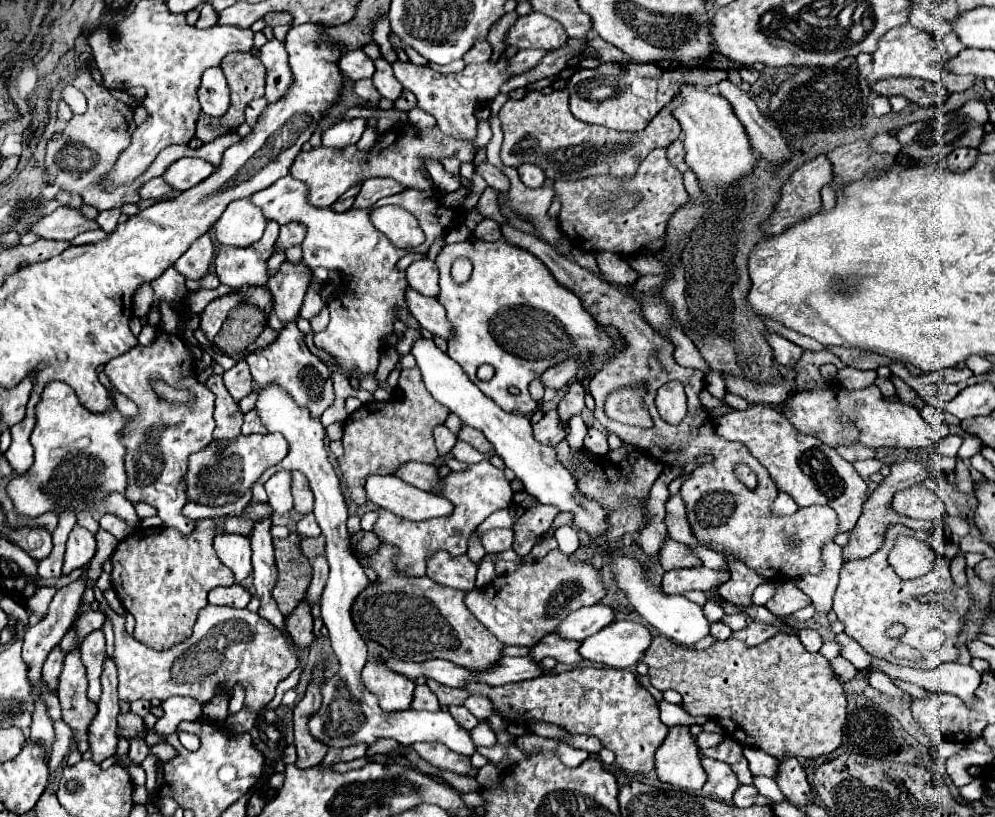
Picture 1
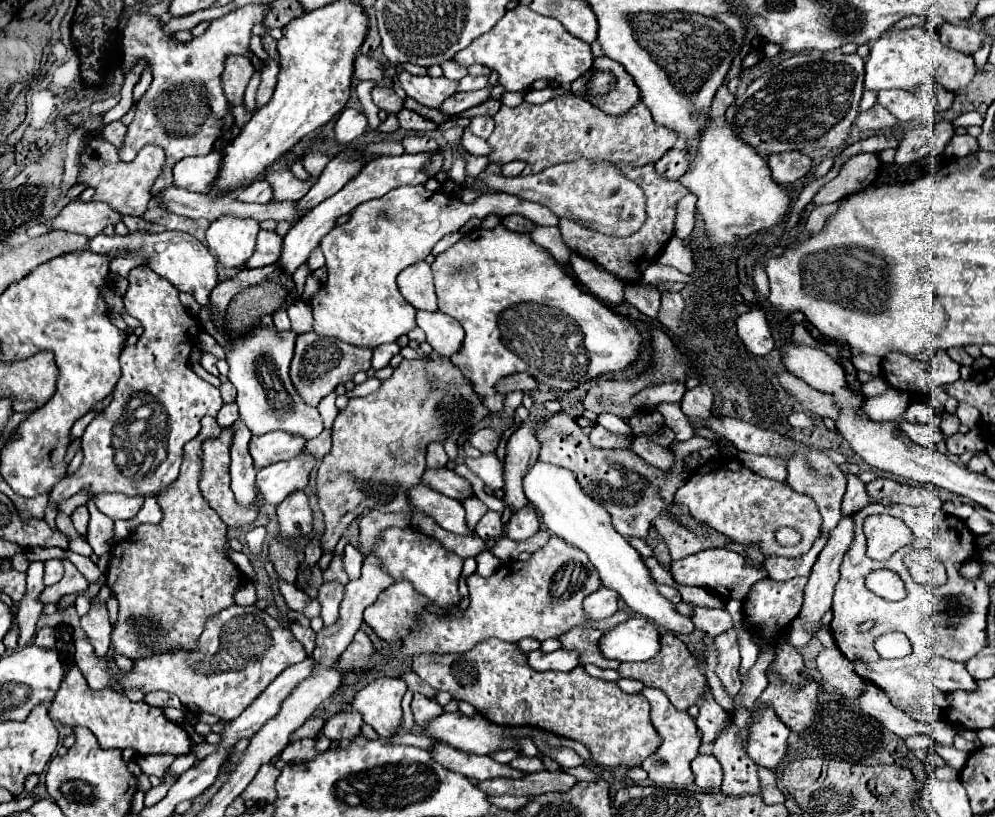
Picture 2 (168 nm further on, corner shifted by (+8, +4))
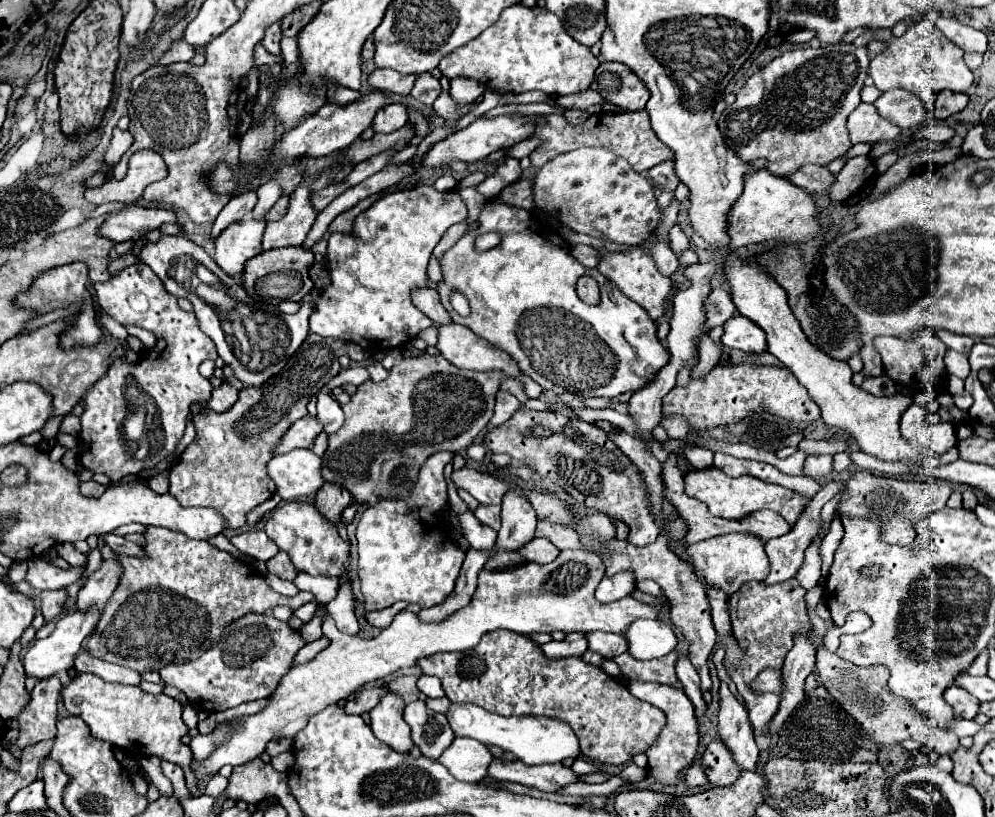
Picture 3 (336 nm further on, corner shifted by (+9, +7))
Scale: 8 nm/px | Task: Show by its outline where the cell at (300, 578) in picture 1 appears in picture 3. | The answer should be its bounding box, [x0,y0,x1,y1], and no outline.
[267,551,291,581]

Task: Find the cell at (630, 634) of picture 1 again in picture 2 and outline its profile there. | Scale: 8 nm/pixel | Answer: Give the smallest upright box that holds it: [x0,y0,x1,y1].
[598,616,660,662]

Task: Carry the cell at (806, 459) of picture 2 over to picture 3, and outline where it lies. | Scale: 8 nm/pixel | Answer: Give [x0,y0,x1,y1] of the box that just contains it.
[805,455,833,483]

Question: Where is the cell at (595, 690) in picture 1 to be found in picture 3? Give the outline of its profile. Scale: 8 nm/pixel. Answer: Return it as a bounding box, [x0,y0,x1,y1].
[421,631,663,765]

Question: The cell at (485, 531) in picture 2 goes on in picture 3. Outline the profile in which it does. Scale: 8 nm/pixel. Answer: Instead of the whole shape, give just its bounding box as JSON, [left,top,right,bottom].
[473,505,501,531]

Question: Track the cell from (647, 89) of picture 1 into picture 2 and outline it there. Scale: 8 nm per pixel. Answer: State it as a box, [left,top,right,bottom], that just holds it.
[572,56,640,116]

